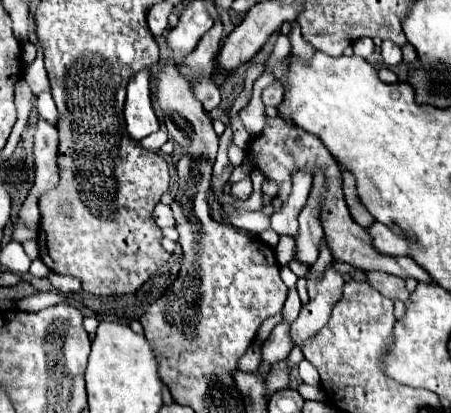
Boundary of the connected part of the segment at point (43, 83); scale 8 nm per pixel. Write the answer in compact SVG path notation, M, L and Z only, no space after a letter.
M40 44L37 47L36 59L26 68L25 81L31 88L32 92L38 96L42 92L50 91L50 84L46 69L44 68L44 53Z

